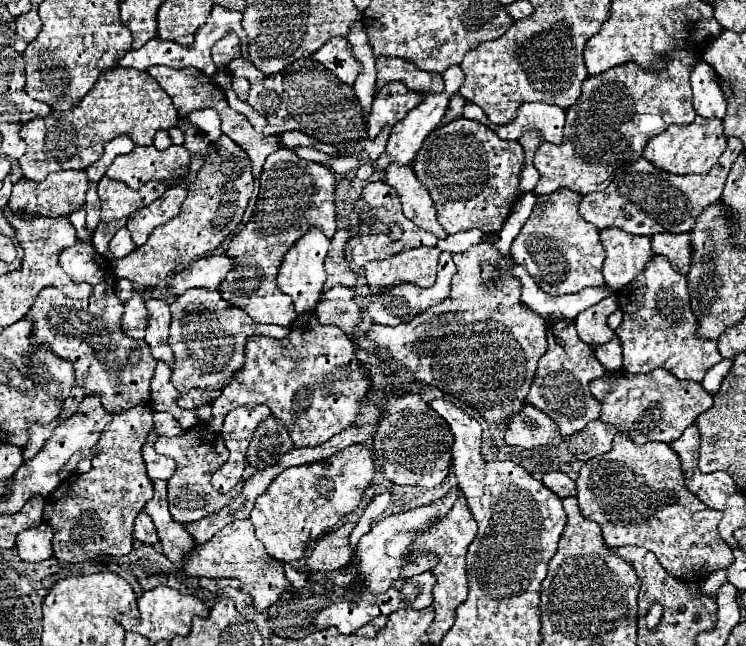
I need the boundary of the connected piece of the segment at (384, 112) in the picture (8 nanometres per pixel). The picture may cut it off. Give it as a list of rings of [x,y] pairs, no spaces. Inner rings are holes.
[[[389,83],[377,91],[369,119],[367,139],[375,139],[383,127],[393,127],[423,101],[423,93],[409,91],[403,83]]]

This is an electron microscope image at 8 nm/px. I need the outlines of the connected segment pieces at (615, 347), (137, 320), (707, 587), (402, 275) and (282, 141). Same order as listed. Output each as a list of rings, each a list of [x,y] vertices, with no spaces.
[[[617,339],[601,345],[595,349],[595,357],[599,359],[599,363],[613,371],[613,369],[621,369],[621,363],[623,363],[623,351],[621,351],[621,343]]]
[[[133,293],[131,301],[125,303],[125,313],[123,313],[123,333],[133,339],[141,339],[145,336],[145,329],[149,323],[149,313],[145,309],[145,301],[141,299],[139,293]]]
[[[717,571],[715,577],[707,577],[707,583],[701,583],[701,591],[709,597],[717,597],[717,591],[719,591],[721,583],[727,583],[727,581],[729,579],[727,579],[725,571]]]
[[[417,247],[385,261],[371,261],[365,265],[367,285],[371,287],[371,293],[379,293],[401,283],[431,287],[437,277],[439,255],[441,251],[437,247]]]
[[[299,131],[281,133],[281,135],[279,135],[279,145],[291,147],[291,149],[293,149],[293,147],[313,147],[313,149],[317,149],[317,151],[323,151],[323,153],[331,155],[331,157],[337,155],[337,151],[335,151],[333,145],[319,143],[317,139],[313,139],[313,137],[309,137],[309,135],[303,135],[303,133],[299,133]]]

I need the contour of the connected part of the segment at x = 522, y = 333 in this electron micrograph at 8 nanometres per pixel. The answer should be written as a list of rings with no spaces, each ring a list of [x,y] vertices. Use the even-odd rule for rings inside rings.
[[[485,235],[485,239],[479,245],[453,255],[457,273],[453,275],[453,281],[451,281],[449,299],[417,315],[411,323],[401,323],[397,327],[385,327],[375,323],[365,337],[369,341],[375,341],[379,347],[387,349],[389,355],[397,359],[399,365],[407,367],[415,375],[415,379],[457,397],[459,401],[479,411],[479,415],[485,421],[501,425],[501,423],[507,423],[513,413],[517,415],[517,411],[521,411],[521,407],[525,405],[525,395],[529,393],[533,375],[537,371],[537,361],[547,351],[547,323],[535,311],[523,305],[521,285],[515,277],[511,277],[509,263],[493,247],[491,239],[493,235]],[[485,263],[495,265],[501,275],[501,279],[495,281],[491,287],[485,287],[479,281],[481,267]]]

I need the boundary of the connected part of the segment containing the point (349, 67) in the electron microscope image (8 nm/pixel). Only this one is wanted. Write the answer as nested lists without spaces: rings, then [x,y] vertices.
[[[345,37],[329,39],[319,51],[313,53],[313,59],[323,63],[333,75],[337,75],[347,85],[353,85],[353,81],[361,69],[361,65],[355,61]]]

